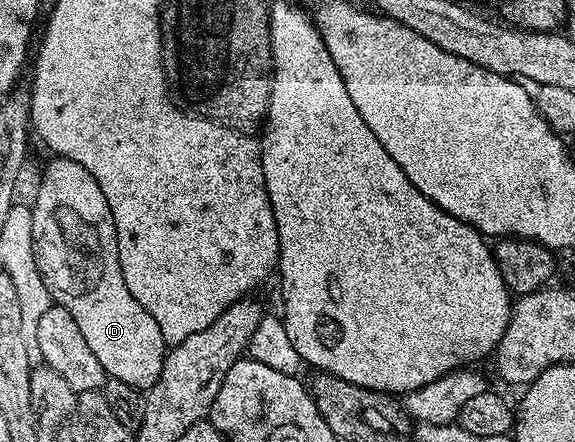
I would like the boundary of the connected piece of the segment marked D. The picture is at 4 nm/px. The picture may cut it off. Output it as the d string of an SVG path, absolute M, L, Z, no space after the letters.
M65 157L51 160L42 171L42 184L34 195L34 211L29 212L34 260L42 275L41 286L54 298L51 300L57 306L72 313L72 321L76 321L84 341L88 341L92 353L96 353L96 361L104 365L109 378L119 379L139 389L153 388L162 372L168 345L152 313L148 313L148 309L144 309L144 305L128 293L128 285L124 285L124 273L120 269L118 256L118 234L108 201L96 177L92 177L84 165Z

